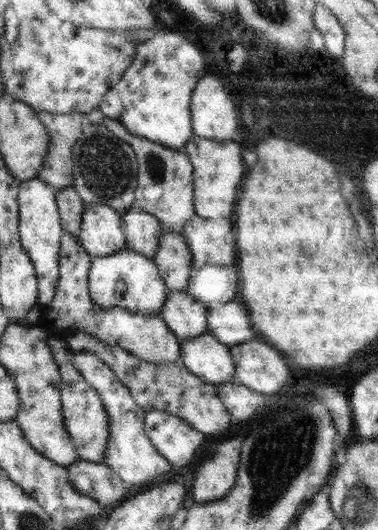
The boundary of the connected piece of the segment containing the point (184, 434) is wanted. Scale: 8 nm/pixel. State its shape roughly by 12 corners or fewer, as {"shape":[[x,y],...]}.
{"shape":[[149,411],[145,433],[171,465],[185,467],[203,432],[165,411]]}

